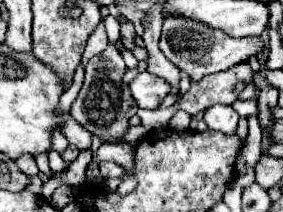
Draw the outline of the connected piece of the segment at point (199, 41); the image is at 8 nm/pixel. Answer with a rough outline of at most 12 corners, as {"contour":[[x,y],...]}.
{"contour":[[166,16],[162,54],[192,82],[248,62],[260,36],[232,38]]}

